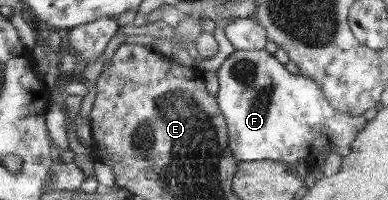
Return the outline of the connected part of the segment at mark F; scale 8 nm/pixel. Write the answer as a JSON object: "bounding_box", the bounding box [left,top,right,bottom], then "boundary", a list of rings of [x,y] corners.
{"bounding_box":[216,50,369,175],"boundary":[[[266,50],[234,51],[216,72],[220,84],[217,100],[229,126],[231,149],[240,162],[282,161],[298,174],[305,175],[329,154],[336,153],[342,158],[348,156],[358,132],[364,130],[369,121],[365,116],[356,117],[336,112],[314,79],[302,74],[291,74],[284,64],[280,64]]]}

